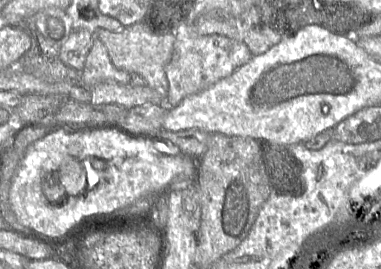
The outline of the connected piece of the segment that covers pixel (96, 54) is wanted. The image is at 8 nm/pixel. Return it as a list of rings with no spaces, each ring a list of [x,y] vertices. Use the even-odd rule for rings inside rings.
[[[94,37],[85,67],[81,72],[81,82],[94,85],[105,80],[113,80],[120,84],[131,83],[130,74],[113,64],[103,42]]]

